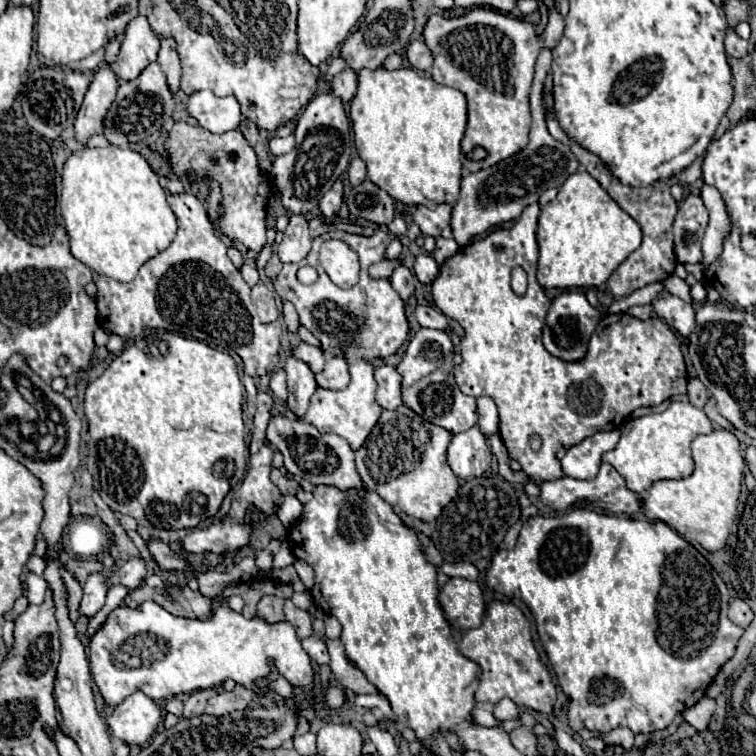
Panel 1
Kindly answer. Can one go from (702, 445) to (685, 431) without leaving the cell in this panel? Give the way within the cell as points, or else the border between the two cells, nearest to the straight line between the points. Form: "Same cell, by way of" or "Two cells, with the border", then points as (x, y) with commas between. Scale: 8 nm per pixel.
Two cells, with the border (659, 480), (683, 479), (691, 476), (694, 470), (694, 459), (692, 459), (690, 447), (691, 442), (697, 436), (710, 434), (715, 428)

